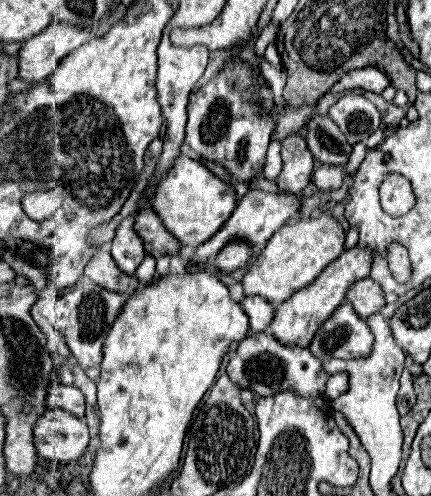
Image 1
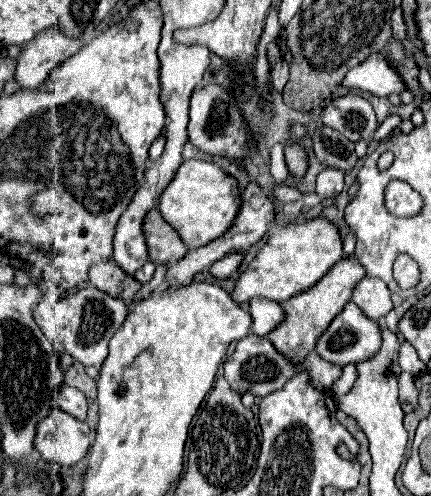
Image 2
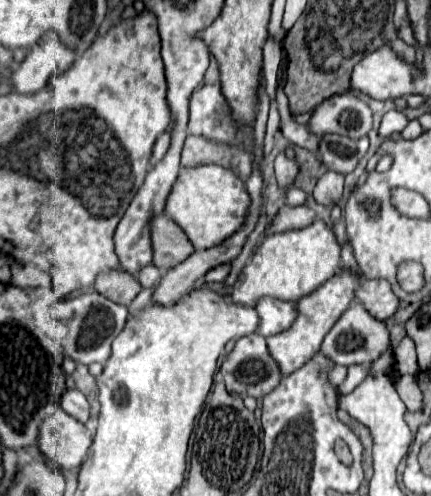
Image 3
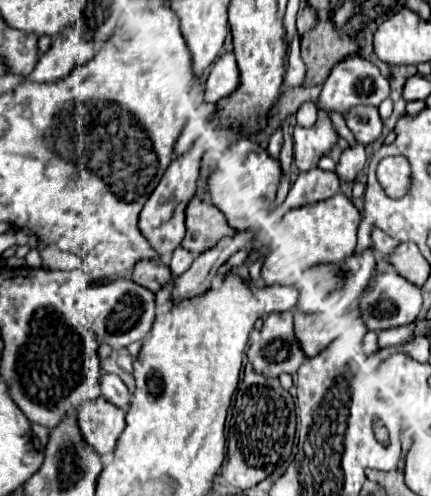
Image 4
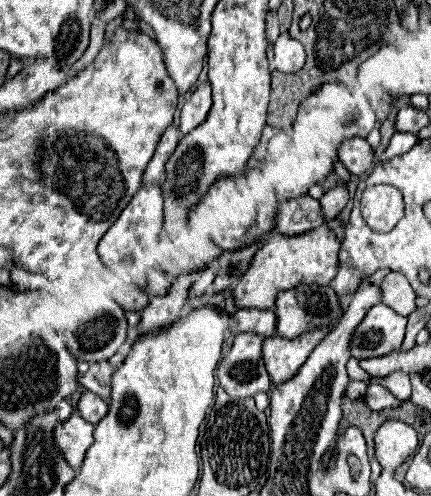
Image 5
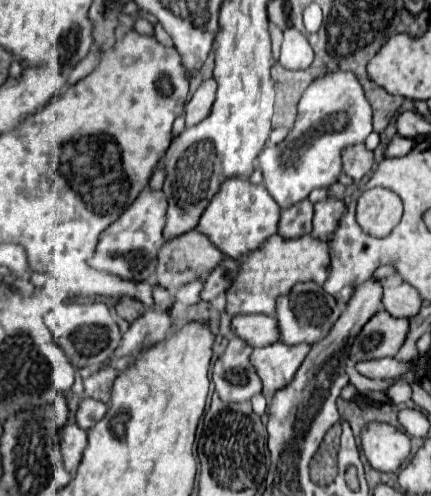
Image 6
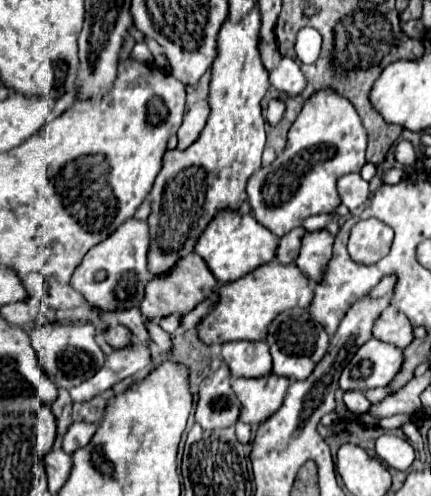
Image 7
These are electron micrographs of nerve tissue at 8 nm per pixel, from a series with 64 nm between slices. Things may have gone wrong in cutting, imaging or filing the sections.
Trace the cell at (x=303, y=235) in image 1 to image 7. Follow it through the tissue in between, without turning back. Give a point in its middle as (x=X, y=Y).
(x=245, y=309)

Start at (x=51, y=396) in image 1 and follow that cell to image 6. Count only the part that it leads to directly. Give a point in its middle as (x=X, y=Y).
(x=90, y=411)

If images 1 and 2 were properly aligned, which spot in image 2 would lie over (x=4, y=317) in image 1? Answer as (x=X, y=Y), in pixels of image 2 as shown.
(x=4, y=317)

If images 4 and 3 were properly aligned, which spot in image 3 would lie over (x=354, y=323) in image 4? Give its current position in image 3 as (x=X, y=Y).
(x=330, y=354)

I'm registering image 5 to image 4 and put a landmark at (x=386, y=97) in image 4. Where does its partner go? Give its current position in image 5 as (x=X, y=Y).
(x=372, y=127)

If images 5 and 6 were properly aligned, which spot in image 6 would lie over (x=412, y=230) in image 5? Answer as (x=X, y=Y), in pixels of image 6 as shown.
(x=407, y=234)

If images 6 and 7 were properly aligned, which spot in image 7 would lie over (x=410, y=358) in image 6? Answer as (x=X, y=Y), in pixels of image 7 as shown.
(x=394, y=388)

